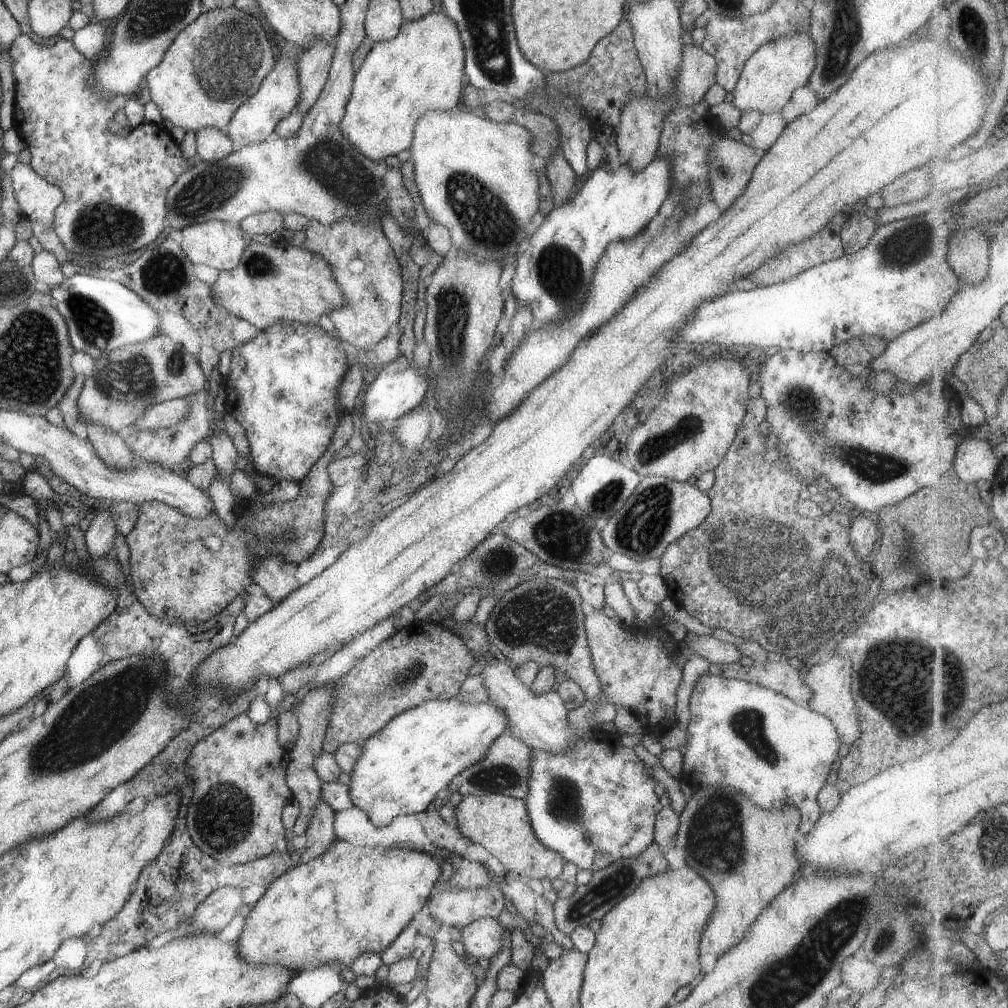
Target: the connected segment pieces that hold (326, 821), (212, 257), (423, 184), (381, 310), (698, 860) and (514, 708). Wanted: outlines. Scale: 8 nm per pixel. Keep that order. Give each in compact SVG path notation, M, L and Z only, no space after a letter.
M319 799L312 819L304 832L304 846L300 852L297 864L306 863L311 857L319 856L332 846L334 840L334 830L332 818L334 812L330 806L325 804L323 799Z
M211 219L202 223L192 224L182 228L181 241L178 245L184 255L193 264L206 264L218 271L228 271L237 266L243 249L247 246L248 237L239 223Z
M425 111L414 124L412 128L412 143L410 144L409 160L413 163L414 181L420 194L420 199L424 211L432 223L440 224L449 230L450 243L453 248L465 255L468 255L474 261L479 263L495 261L498 263L505 262L507 256L511 256L521 249L521 240L525 238L525 226L529 224L531 216L537 212L539 204L539 183L537 183L537 170L531 165L532 152L530 149L531 133L518 124L511 124L504 121L492 121L490 118L479 118L472 113L451 111Z
M352 217L324 225L309 219L309 225L303 229L305 240L302 245L308 251L322 256L327 261L327 264L332 268L332 275L336 283L342 290L342 297L346 304L339 311L335 310L327 315L334 324L337 338L360 351L370 351L379 341L385 340L390 326L398 319L402 280L395 250L389 246L379 223L365 225L364 222L365 220Z
M707 785L693 789L678 819L680 825L676 832L674 856L702 876L715 895L713 912L699 939L698 954L713 954L719 958L743 938L749 925L799 870L801 864L795 856L795 845L799 837L800 812L787 804L765 809L736 790Z
M487 659L479 674L488 690L488 700L497 708L503 709L507 722L506 728L525 746L535 750L560 753L566 751L577 739L579 734L566 724L566 708L557 691L549 691L540 695L530 692L503 661Z

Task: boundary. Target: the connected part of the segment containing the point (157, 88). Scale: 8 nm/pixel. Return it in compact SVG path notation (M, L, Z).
M233 7L204 10L175 36L159 64L145 74L145 99L156 104L162 118L196 134L197 160L219 160L235 150L233 141L222 130L231 115L259 88L263 77L271 70L275 62L273 48L260 20L253 15Z

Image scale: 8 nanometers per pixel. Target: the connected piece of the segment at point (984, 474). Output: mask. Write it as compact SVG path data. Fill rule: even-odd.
M972 433L956 450L955 472L966 483L988 480L993 483L999 476L1001 460L993 452L993 442L975 439Z

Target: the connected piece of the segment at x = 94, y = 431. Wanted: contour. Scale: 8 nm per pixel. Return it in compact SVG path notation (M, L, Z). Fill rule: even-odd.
M97 424L85 425L86 439L92 444L97 456L112 469L131 469L131 461L127 445L121 438L121 433L109 431Z

